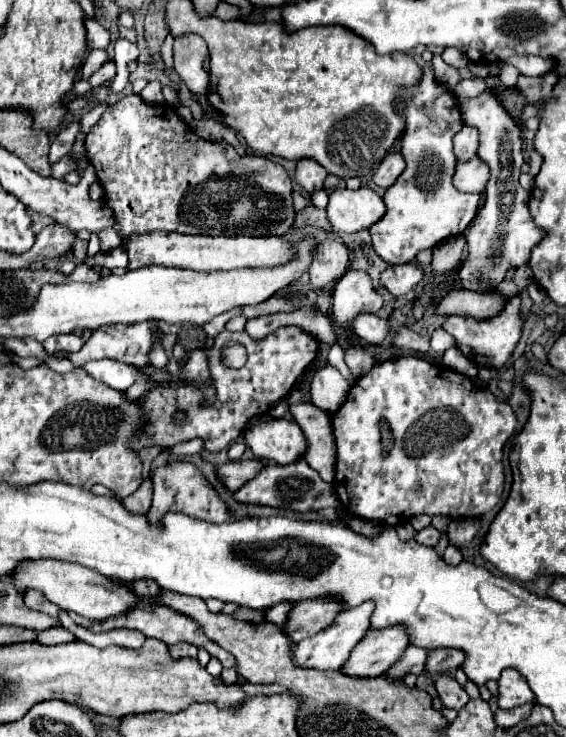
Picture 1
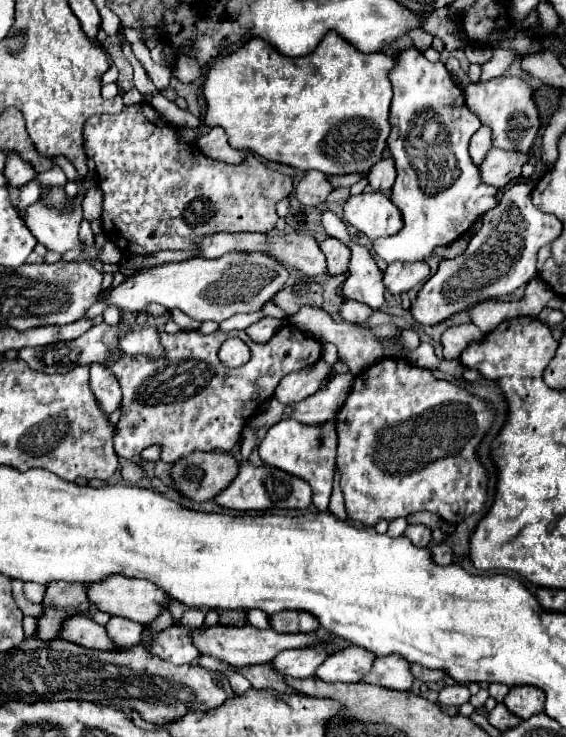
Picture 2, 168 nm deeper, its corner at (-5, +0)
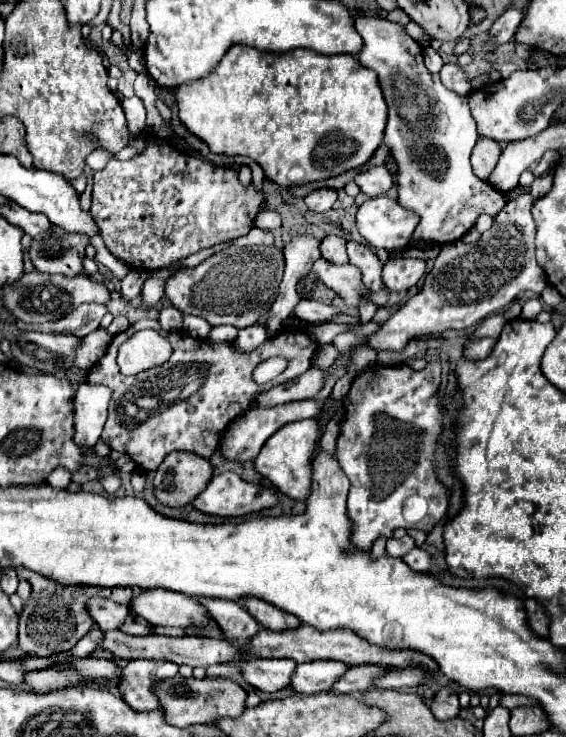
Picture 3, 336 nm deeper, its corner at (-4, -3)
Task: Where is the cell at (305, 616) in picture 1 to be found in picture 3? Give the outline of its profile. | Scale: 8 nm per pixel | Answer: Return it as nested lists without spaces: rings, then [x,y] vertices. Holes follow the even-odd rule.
[[[242,601],[244,607],[248,609],[250,615],[256,617],[256,621],[272,631],[282,631],[282,629],[296,629],[300,625],[298,617],[292,613],[282,613],[280,609],[274,609],[274,605],[262,605],[262,601]]]

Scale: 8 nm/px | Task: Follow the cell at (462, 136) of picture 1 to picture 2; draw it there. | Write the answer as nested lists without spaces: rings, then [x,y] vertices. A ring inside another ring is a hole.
[[[481,126],[473,138],[471,138],[471,144],[469,144],[469,154],[471,154],[471,160],[473,164],[481,164],[483,162],[483,156],[487,156],[491,148],[491,130],[487,126]]]

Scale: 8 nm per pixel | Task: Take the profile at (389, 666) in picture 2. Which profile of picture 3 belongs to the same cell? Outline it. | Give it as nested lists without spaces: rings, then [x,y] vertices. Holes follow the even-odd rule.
[[[360,665],[360,667],[350,667],[350,671],[334,685],[336,691],[340,693],[350,693],[350,691],[366,691],[374,685],[378,677],[386,673],[386,667],[380,665]]]

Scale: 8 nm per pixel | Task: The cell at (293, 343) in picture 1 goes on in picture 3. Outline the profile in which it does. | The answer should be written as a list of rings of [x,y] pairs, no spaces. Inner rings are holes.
[[[142,319],[118,333],[112,339],[106,355],[88,373],[90,383],[102,383],[112,389],[110,413],[102,431],[102,439],[112,451],[122,455],[130,453],[130,457],[146,471],[156,471],[164,457],[178,449],[194,451],[200,457],[210,459],[220,447],[226,427],[242,411],[250,409],[254,399],[262,393],[262,387],[252,379],[254,369],[272,357],[282,357],[288,361],[288,367],[276,379],[264,385],[264,389],[268,389],[306,373],[312,367],[312,357],[316,353],[316,343],[306,329],[282,329],[250,353],[238,349],[232,341],[194,339],[186,331],[174,331],[168,335],[168,341],[174,347],[170,361],[134,377],[122,375],[116,363],[120,345],[136,331],[150,327],[154,329],[156,321]]]

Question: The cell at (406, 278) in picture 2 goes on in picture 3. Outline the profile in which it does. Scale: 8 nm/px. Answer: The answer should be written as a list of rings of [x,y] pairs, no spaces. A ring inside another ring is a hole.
[[[388,259],[382,271],[382,281],[390,291],[408,291],[426,271],[422,259]]]

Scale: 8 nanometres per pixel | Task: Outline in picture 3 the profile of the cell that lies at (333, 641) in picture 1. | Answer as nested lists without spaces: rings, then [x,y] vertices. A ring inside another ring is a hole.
[[[270,659],[270,661],[248,661],[242,665],[244,679],[266,693],[276,693],[292,685],[296,663],[290,659]]]

